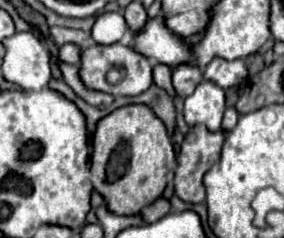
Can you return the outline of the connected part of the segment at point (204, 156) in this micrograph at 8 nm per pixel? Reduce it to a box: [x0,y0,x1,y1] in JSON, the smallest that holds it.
[174,126,224,202]

